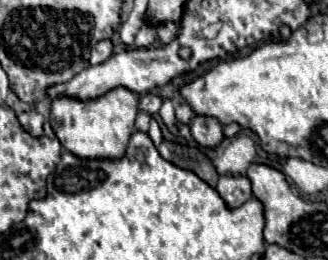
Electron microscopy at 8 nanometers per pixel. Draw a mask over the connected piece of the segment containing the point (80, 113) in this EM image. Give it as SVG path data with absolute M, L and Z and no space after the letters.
M125 88L109 90L105 96L89 102L81 102L75 98L57 98L51 102L51 126L63 148L77 158L117 160L125 154L127 142L135 130L135 118L139 112L137 104L137 94Z

